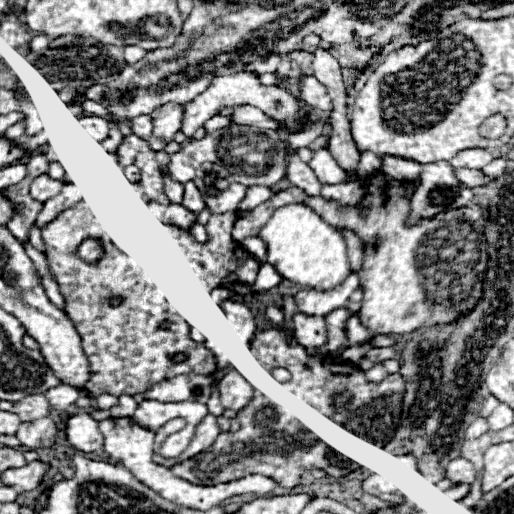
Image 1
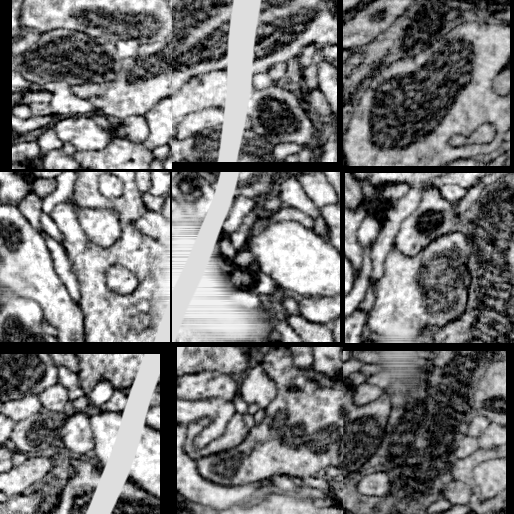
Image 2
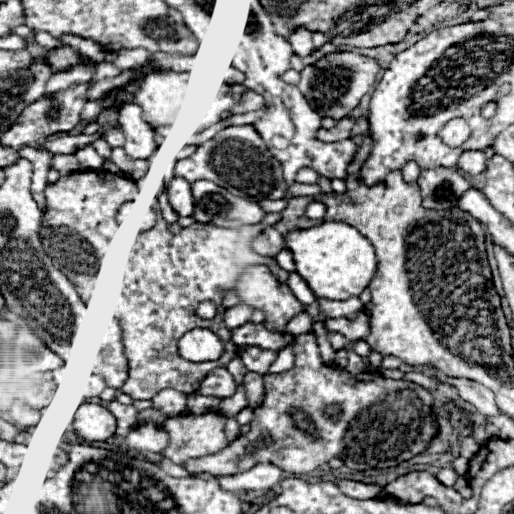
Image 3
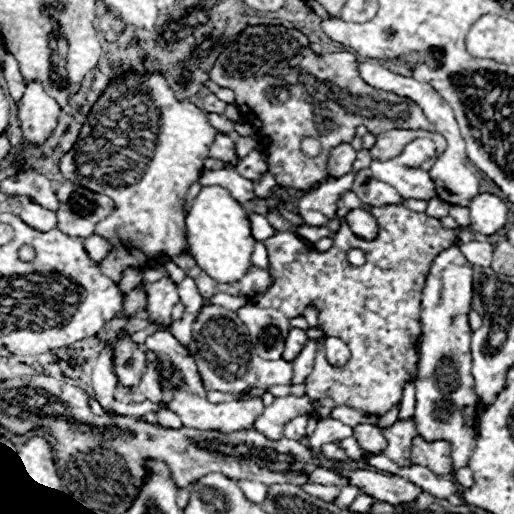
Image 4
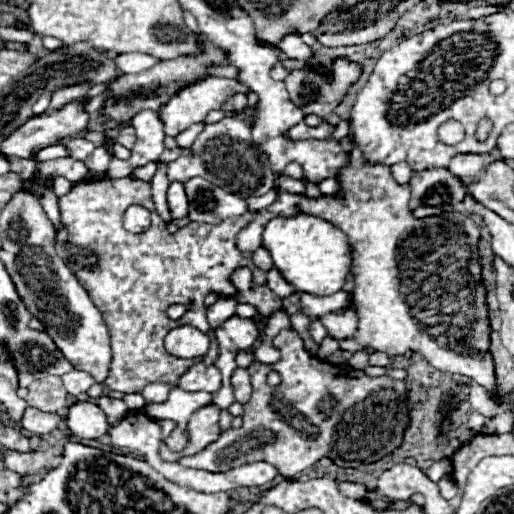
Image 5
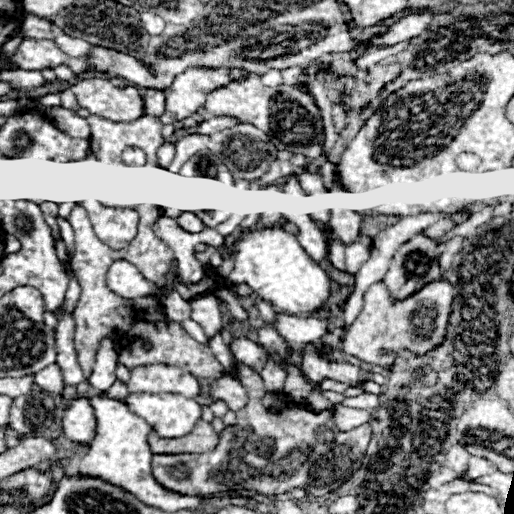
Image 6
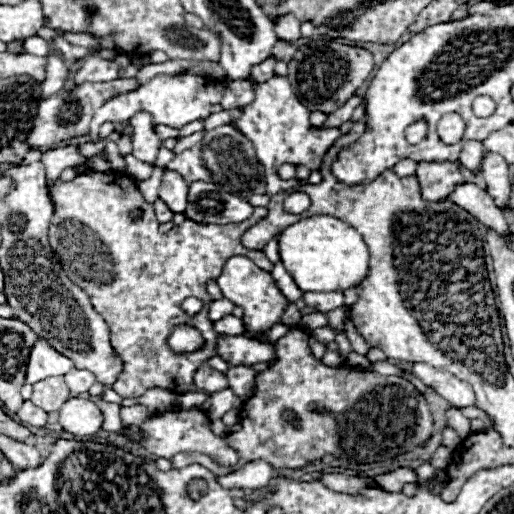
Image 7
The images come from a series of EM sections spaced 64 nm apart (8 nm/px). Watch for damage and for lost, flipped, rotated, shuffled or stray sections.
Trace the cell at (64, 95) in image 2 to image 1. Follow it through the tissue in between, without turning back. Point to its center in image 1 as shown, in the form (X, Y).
(99, 109)

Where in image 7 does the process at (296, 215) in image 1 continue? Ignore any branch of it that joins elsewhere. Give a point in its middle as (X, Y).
(323, 254)

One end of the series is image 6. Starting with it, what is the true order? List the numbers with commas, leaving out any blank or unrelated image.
6, 2, 1, 4, 5, 3, 7

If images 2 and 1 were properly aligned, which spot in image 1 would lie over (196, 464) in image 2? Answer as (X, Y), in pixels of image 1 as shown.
(169, 466)

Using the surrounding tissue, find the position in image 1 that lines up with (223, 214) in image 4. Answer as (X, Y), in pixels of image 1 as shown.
(316, 267)

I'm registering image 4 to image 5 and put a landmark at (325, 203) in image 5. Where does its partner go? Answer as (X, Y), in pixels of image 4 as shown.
(170, 264)

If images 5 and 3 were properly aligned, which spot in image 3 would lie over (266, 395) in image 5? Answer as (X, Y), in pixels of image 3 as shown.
(278, 399)

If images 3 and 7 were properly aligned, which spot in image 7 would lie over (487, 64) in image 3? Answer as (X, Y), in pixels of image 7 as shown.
(479, 61)

